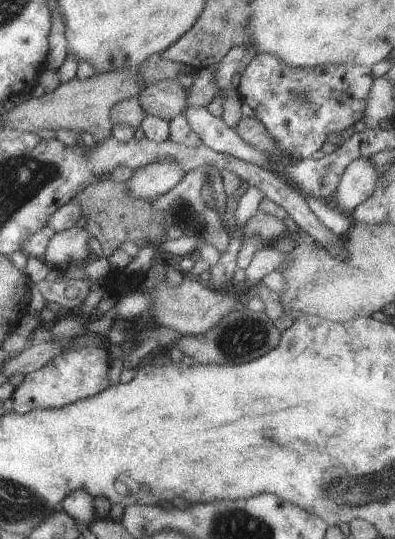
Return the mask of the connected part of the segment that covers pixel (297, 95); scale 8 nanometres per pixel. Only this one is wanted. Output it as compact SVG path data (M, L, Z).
M259 53L256 58L245 68L243 75L240 79L238 92L242 98L242 101L249 105L255 114L256 120L259 120L265 127L266 130L271 134L271 137L275 140L276 146L287 152L287 156L294 158L305 159L310 158L312 155L320 150L327 138L329 133L341 133L342 131L355 125L356 122L362 120L362 115L366 106L366 98L369 95L370 89L372 88L375 78L371 75L371 67L365 67L362 65L320 65L314 68L292 68L291 66L285 65L282 61L279 61L274 55Z

